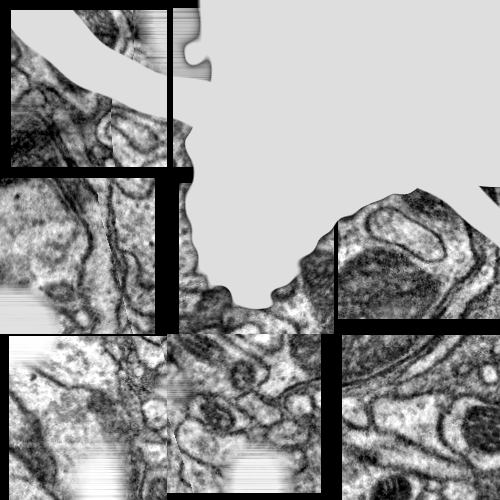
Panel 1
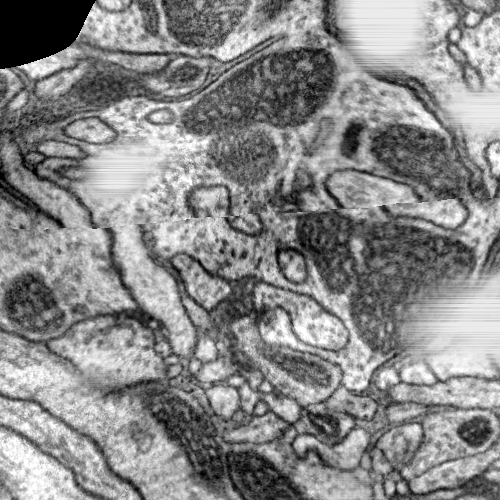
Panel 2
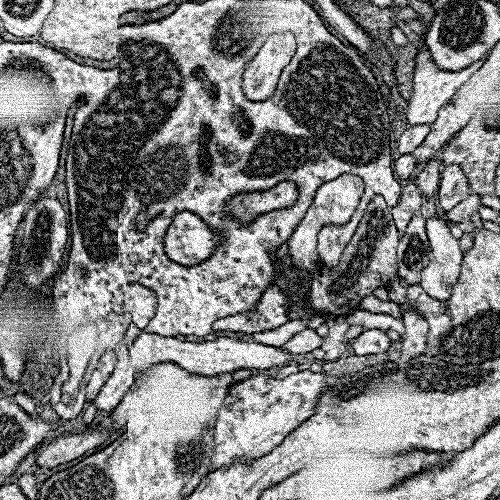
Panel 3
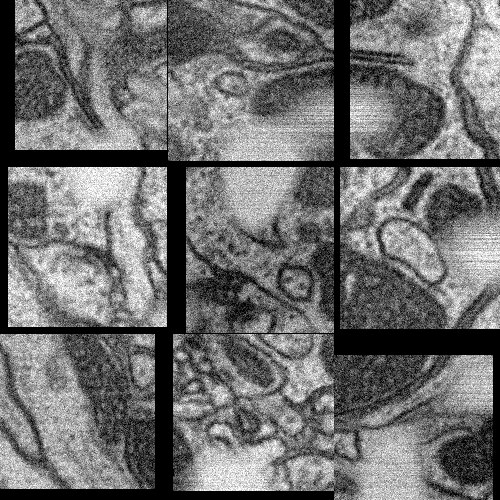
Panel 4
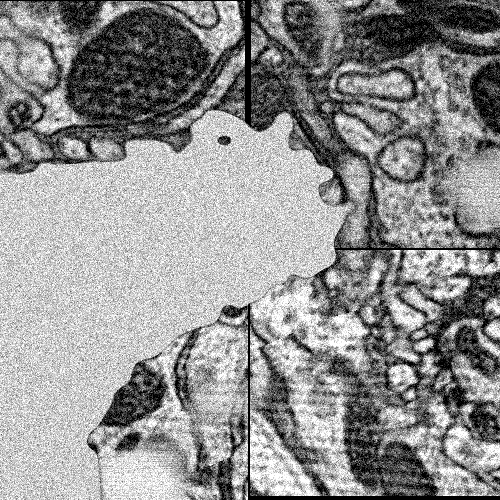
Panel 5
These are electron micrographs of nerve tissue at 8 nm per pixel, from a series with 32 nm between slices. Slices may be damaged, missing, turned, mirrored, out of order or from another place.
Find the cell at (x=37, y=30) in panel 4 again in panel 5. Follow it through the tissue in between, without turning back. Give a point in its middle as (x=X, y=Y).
(x=271, y=58)

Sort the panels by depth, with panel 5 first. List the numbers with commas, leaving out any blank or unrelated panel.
5, 1, 3, 2, 4

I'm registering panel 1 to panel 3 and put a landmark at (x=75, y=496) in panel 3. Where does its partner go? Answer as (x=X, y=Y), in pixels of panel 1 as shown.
(x=23, y=143)

